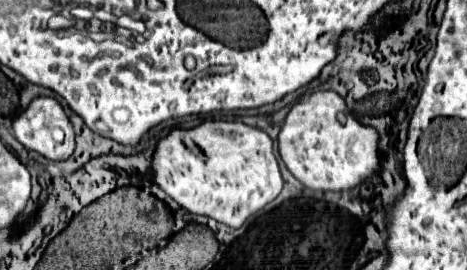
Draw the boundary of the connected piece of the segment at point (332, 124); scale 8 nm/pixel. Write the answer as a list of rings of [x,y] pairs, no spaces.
[[[317,90],[302,97],[284,120],[278,146],[286,168],[292,170],[292,176],[310,190],[352,190],[366,180],[378,178],[382,170],[380,132],[374,126],[358,122],[348,110],[344,98],[332,90]]]

